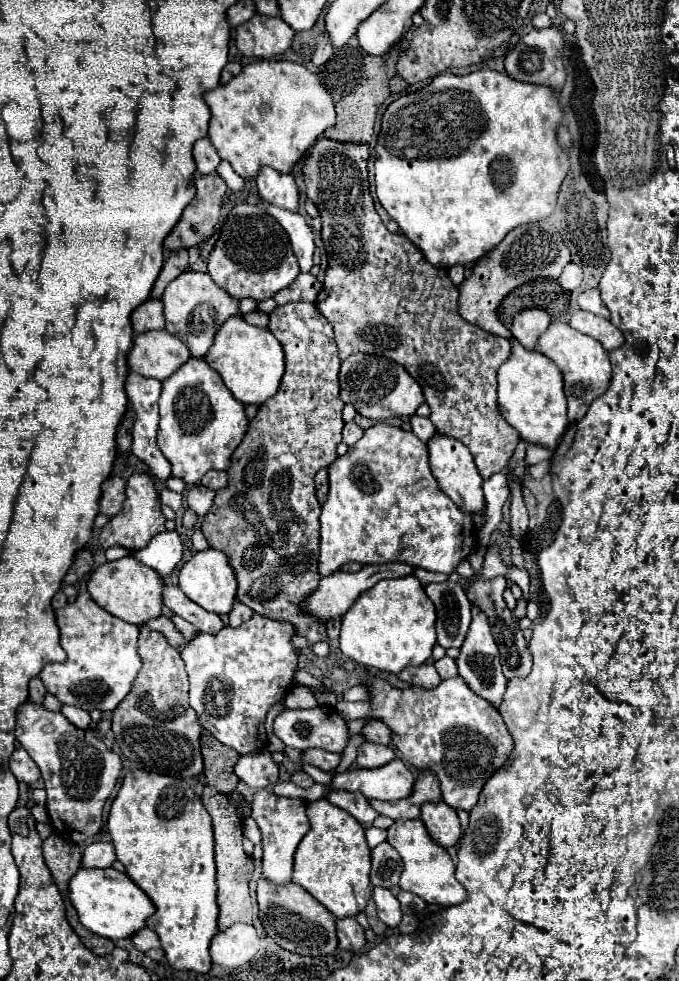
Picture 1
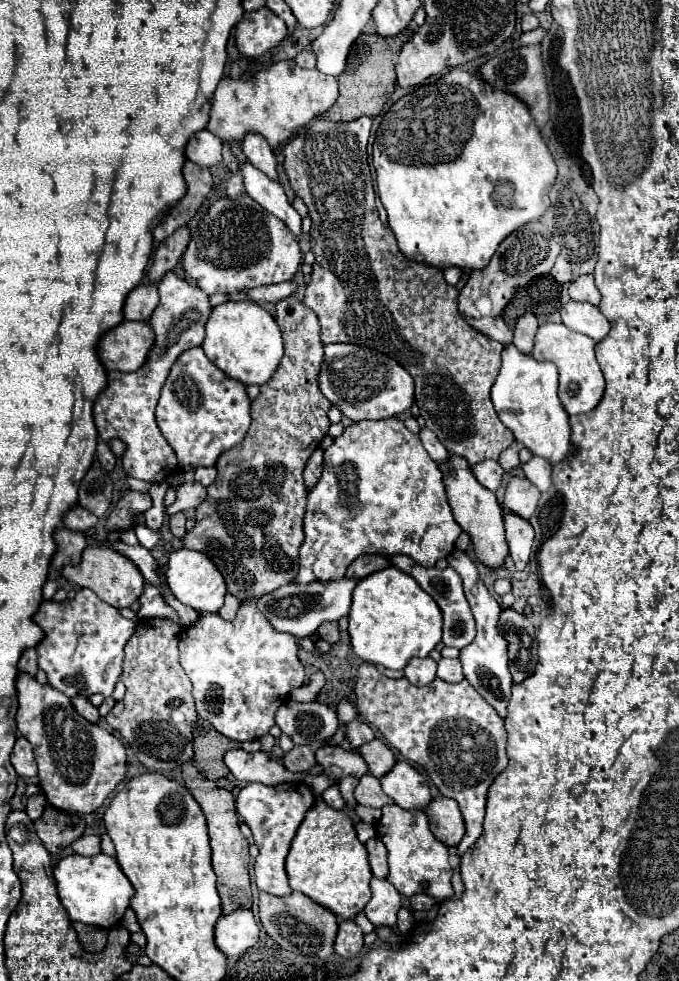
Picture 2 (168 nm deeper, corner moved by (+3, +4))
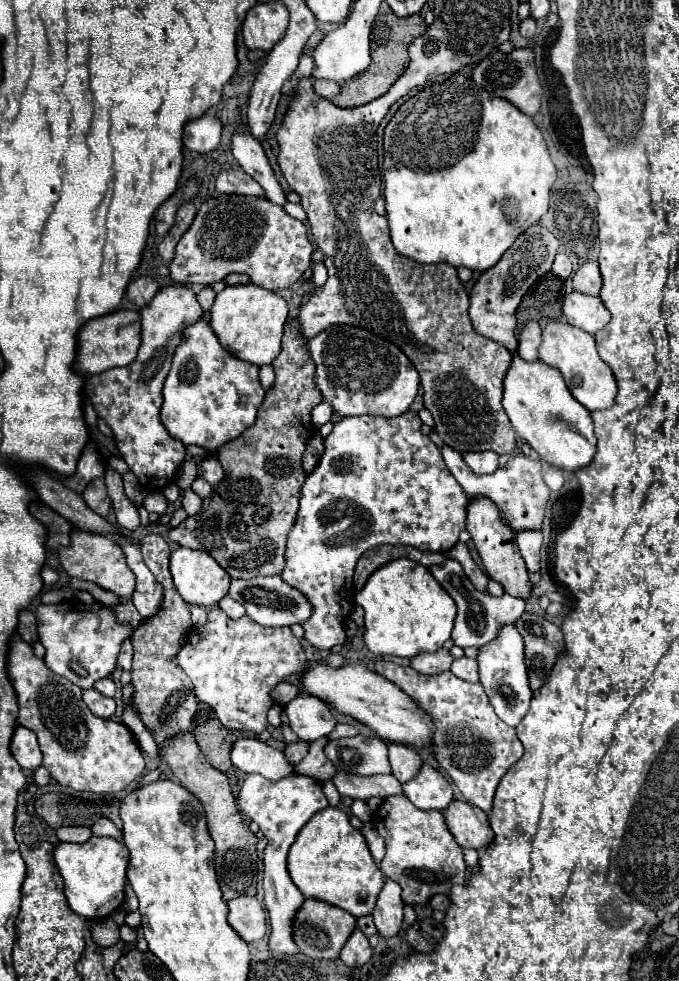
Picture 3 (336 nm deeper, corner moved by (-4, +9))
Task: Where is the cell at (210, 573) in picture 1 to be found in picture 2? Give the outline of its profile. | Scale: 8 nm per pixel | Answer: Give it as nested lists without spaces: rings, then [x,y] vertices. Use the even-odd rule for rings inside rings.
[[[179,549],[179,551],[173,551],[169,555],[169,563],[167,563],[167,585],[169,589],[175,593],[175,597],[187,605],[187,607],[193,607],[195,611],[201,611],[201,613],[217,613],[219,607],[223,605],[223,597],[227,593],[227,587],[225,587],[225,579],[223,575],[215,569],[213,561],[201,553],[201,551],[191,551],[191,549]]]

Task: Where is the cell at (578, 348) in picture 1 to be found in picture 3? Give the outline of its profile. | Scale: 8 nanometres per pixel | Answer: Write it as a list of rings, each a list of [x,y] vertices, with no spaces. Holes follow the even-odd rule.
[[[548,322],[546,328],[542,330],[540,360],[562,372],[564,382],[566,382],[568,390],[572,392],[572,396],[582,406],[586,406],[590,412],[614,406],[618,384],[614,380],[610,366],[598,356],[594,338],[588,332],[582,332],[580,328],[574,328],[564,322]]]

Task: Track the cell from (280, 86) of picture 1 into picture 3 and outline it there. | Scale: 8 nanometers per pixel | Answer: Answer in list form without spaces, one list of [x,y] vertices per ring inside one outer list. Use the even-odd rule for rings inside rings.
[[[318,80],[316,84],[314,84],[314,90],[320,94],[320,96],[324,96],[324,98],[332,98],[332,96],[336,96],[338,94],[338,90],[340,90],[340,86],[336,84],[336,82],[328,82],[328,80]]]

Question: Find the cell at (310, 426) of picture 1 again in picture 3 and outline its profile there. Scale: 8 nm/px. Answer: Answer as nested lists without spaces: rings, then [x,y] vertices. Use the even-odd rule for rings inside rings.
[[[288,320],[282,338],[282,350],[272,362],[276,382],[266,392],[266,398],[256,416],[256,424],[252,424],[252,428],[244,430],[236,440],[230,440],[218,450],[224,478],[214,486],[212,494],[202,500],[202,508],[194,516],[188,516],[180,526],[172,528],[168,534],[170,540],[178,546],[208,552],[232,578],[248,580],[252,576],[274,576],[284,568],[284,546],[288,532],[294,526],[300,488],[306,480],[306,472],[302,470],[302,454],[306,450],[306,442],[316,432],[310,420],[310,412],[316,404],[322,402],[322,394],[314,384],[314,364],[304,342],[306,338],[302,338],[298,332],[298,320]]]

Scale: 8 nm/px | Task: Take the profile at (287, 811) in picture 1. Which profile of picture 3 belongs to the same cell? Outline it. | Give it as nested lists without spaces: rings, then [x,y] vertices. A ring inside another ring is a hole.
[[[248,774],[238,792],[238,808],[260,826],[264,838],[268,840],[268,846],[264,850],[264,880],[262,880],[264,906],[266,906],[266,912],[270,918],[270,930],[272,930],[268,938],[268,948],[272,954],[292,954],[292,956],[300,954],[300,950],[296,948],[292,940],[292,934],[294,934],[292,920],[298,908],[304,904],[304,896],[296,888],[296,884],[290,880],[290,874],[286,870],[286,856],[300,828],[316,812],[328,808],[328,800],[322,792],[322,784],[302,774],[290,774],[278,782],[270,782],[262,778],[260,774]]]

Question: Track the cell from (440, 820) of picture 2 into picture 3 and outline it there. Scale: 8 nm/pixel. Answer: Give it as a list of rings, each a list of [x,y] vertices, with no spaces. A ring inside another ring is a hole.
[[[456,800],[444,812],[446,824],[462,848],[488,848],[494,842],[494,832],[488,822],[488,814],[474,804]]]

